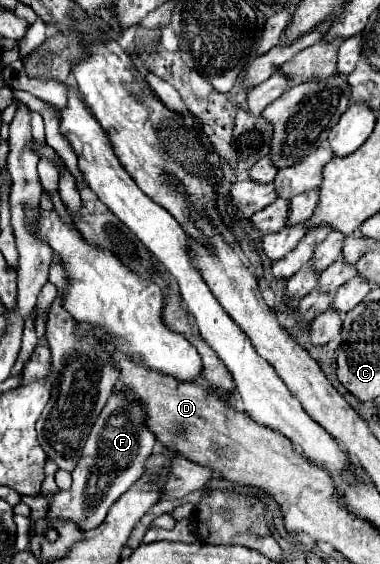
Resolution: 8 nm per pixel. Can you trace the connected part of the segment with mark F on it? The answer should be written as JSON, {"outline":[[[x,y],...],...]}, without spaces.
{"outline":[[[113,392],[95,426],[91,428],[77,468],[71,472],[71,488],[59,490],[59,494],[51,496],[51,516],[71,518],[87,530],[97,528],[105,520],[111,504],[141,478],[145,470],[143,462],[149,458],[155,444],[155,436],[145,428],[145,412],[141,404],[123,398],[119,392]]]}

